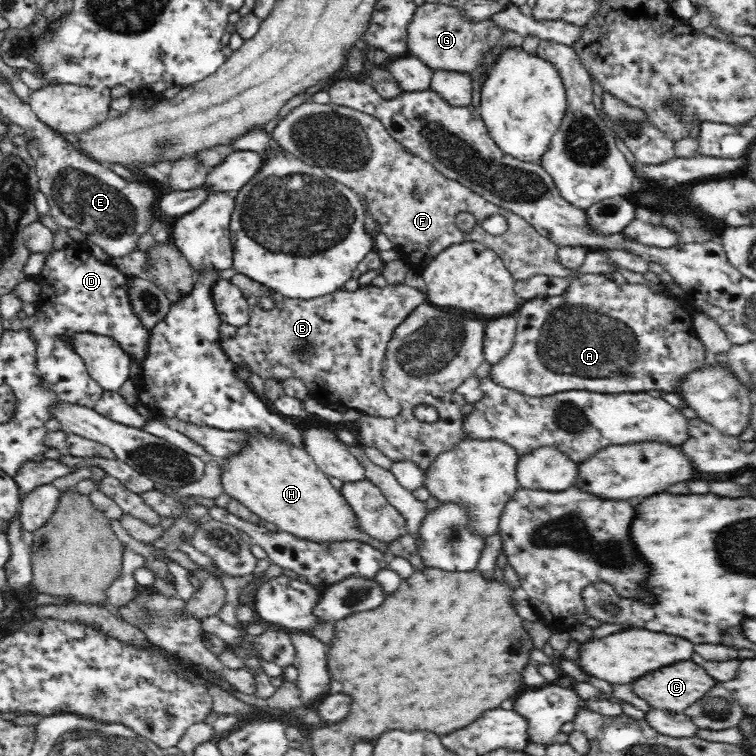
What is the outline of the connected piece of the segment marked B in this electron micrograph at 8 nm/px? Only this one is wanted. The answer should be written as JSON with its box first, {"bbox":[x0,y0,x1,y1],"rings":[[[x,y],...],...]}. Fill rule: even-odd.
{"bbox":[223,274,428,420],"rings":[[[234,274],[230,281],[243,292],[250,309],[248,324],[238,328],[234,337],[223,337],[224,351],[239,368],[249,368],[264,380],[273,378],[280,383],[284,379],[298,377],[306,383],[311,398],[326,406],[356,409],[379,420],[400,412],[399,402],[383,390],[381,368],[388,341],[396,326],[417,304],[428,302],[422,291],[404,283],[382,288],[370,284],[360,286],[353,292],[342,288],[324,296],[304,300],[285,297],[244,274]],[[266,296],[274,300],[274,308],[270,310],[264,310],[260,306],[260,300]]]}

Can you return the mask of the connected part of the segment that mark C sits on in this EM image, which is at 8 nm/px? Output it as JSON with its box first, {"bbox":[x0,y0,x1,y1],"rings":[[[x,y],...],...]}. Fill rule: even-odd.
{"bbox":[631,660,719,713],"rings":[[[680,660],[676,664],[664,666],[656,672],[642,676],[631,685],[634,686],[633,690],[636,690],[635,694],[648,701],[651,708],[681,713],[717,684],[719,684],[717,680],[714,680],[714,677],[710,676],[705,668],[698,666],[694,660]]]}

